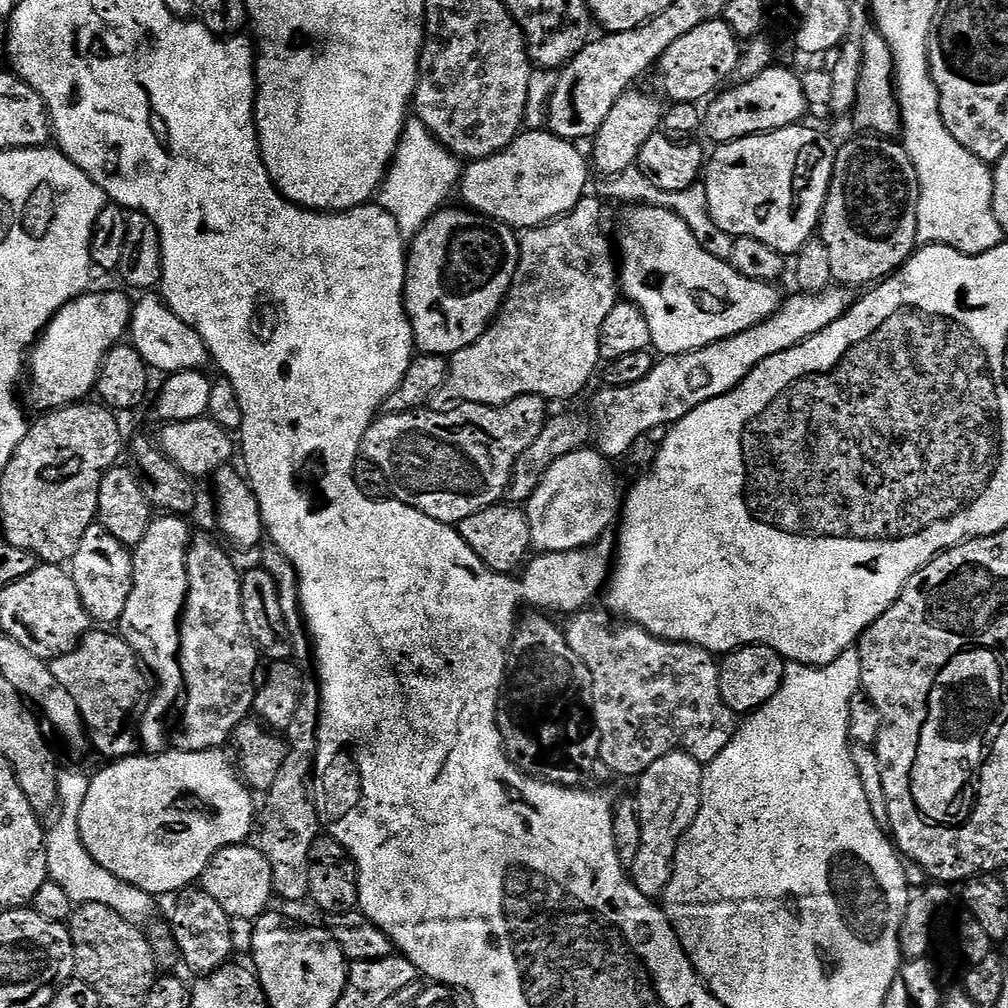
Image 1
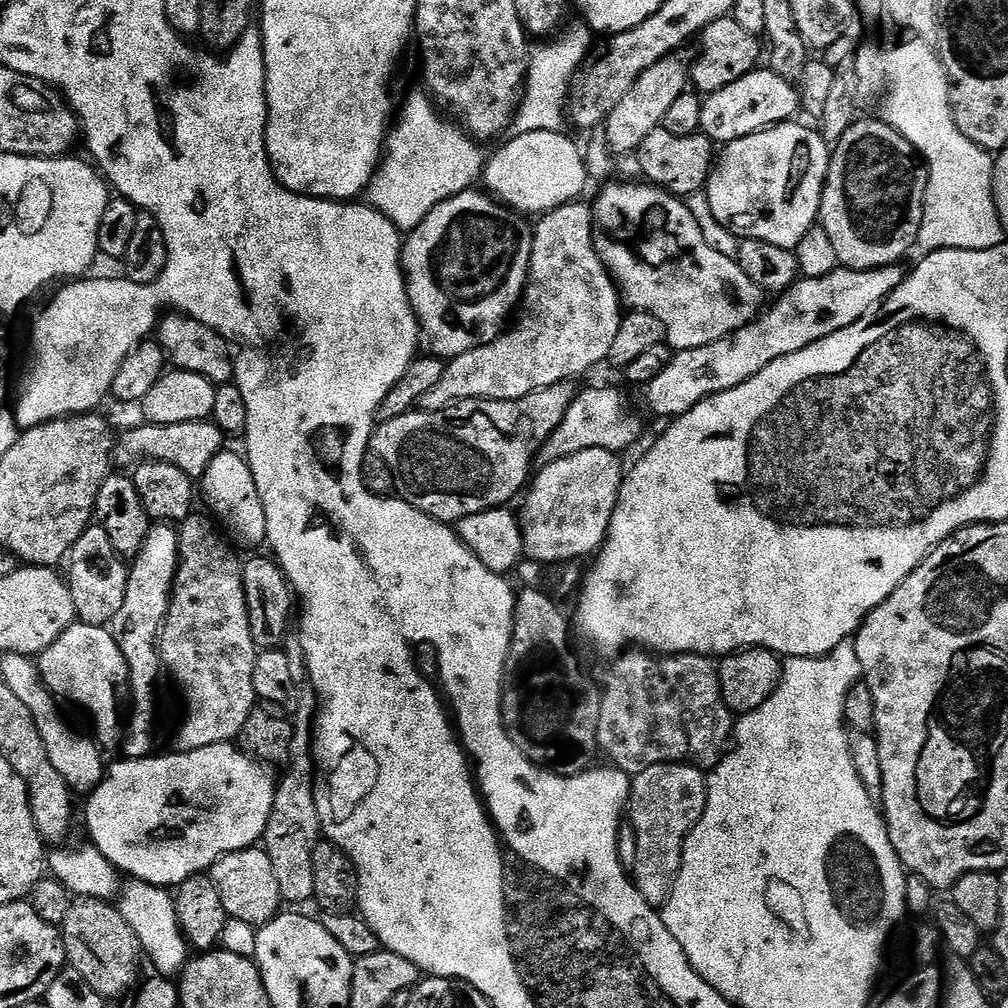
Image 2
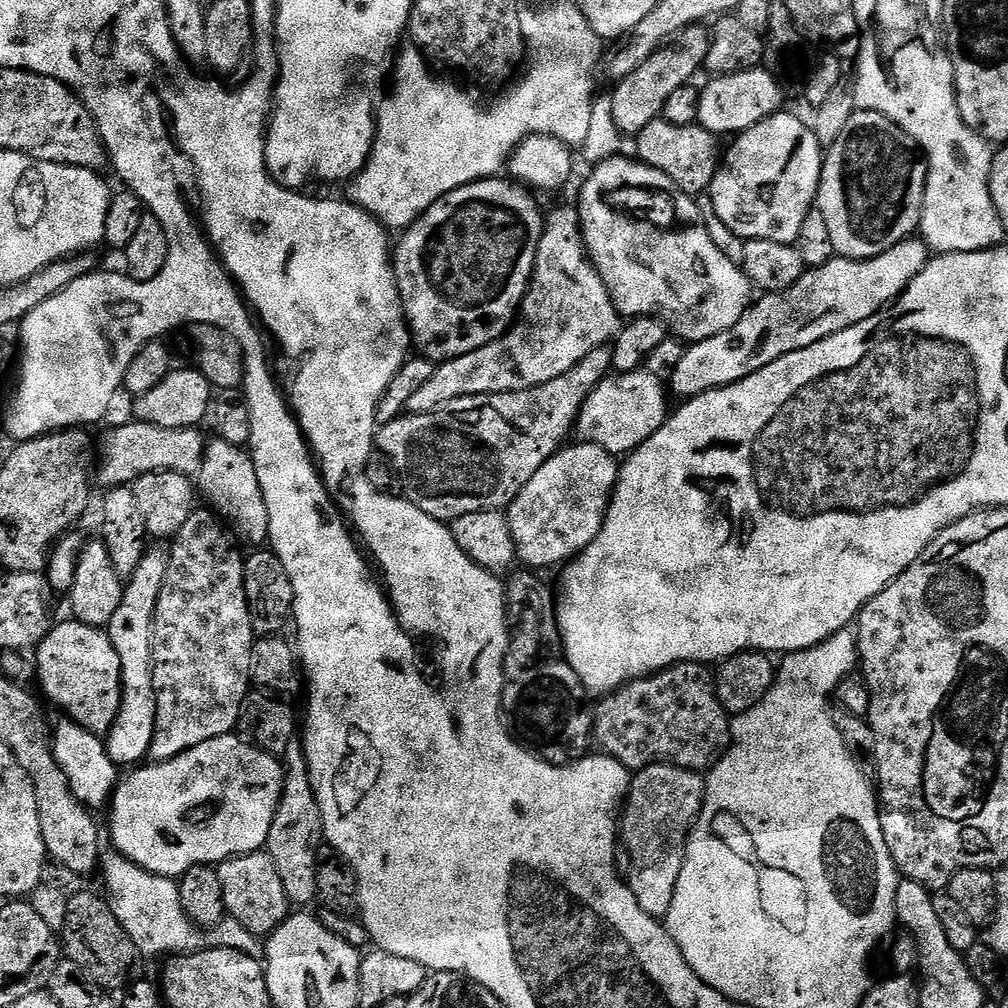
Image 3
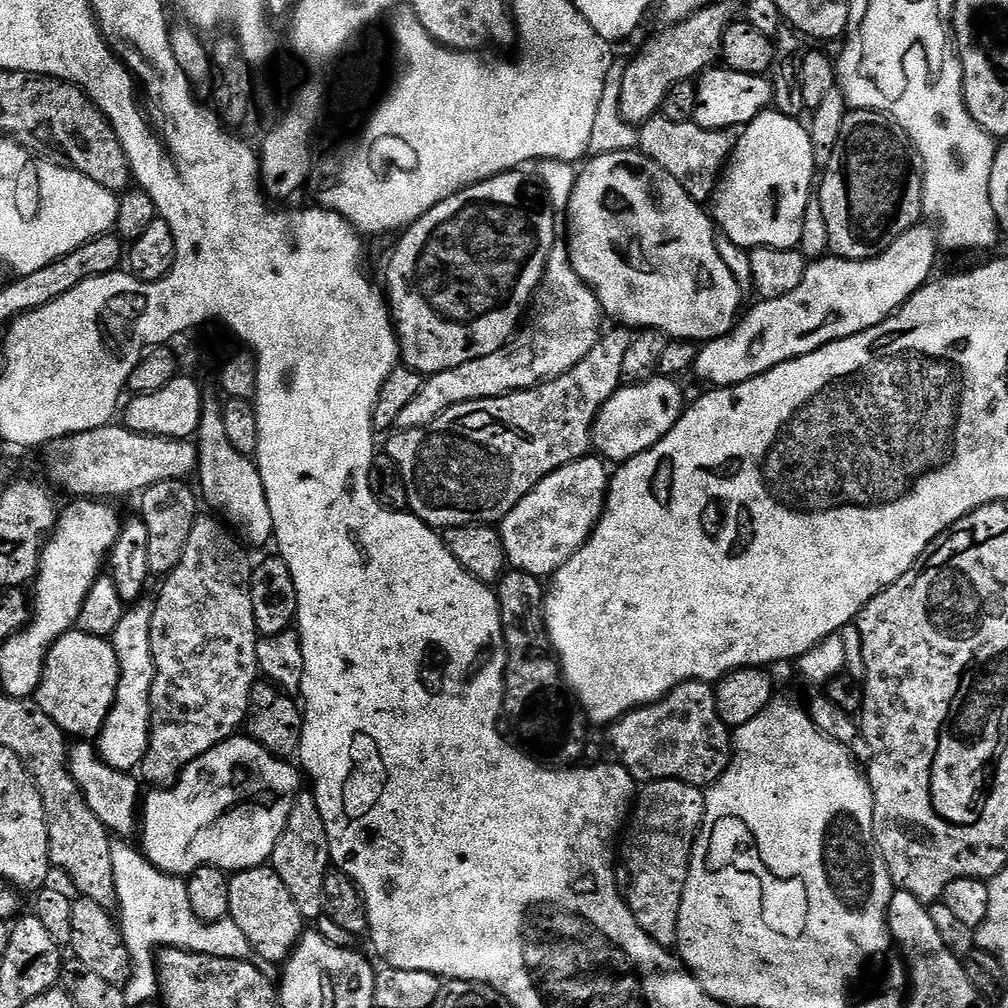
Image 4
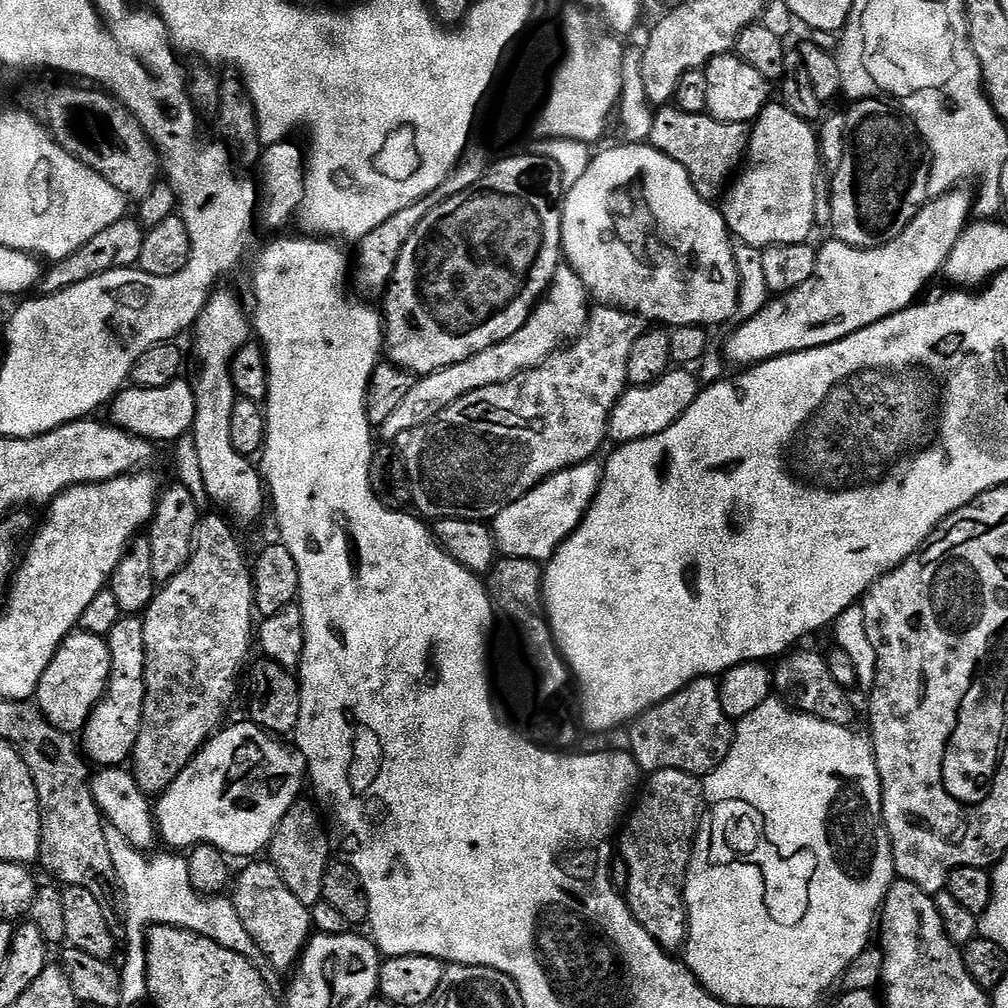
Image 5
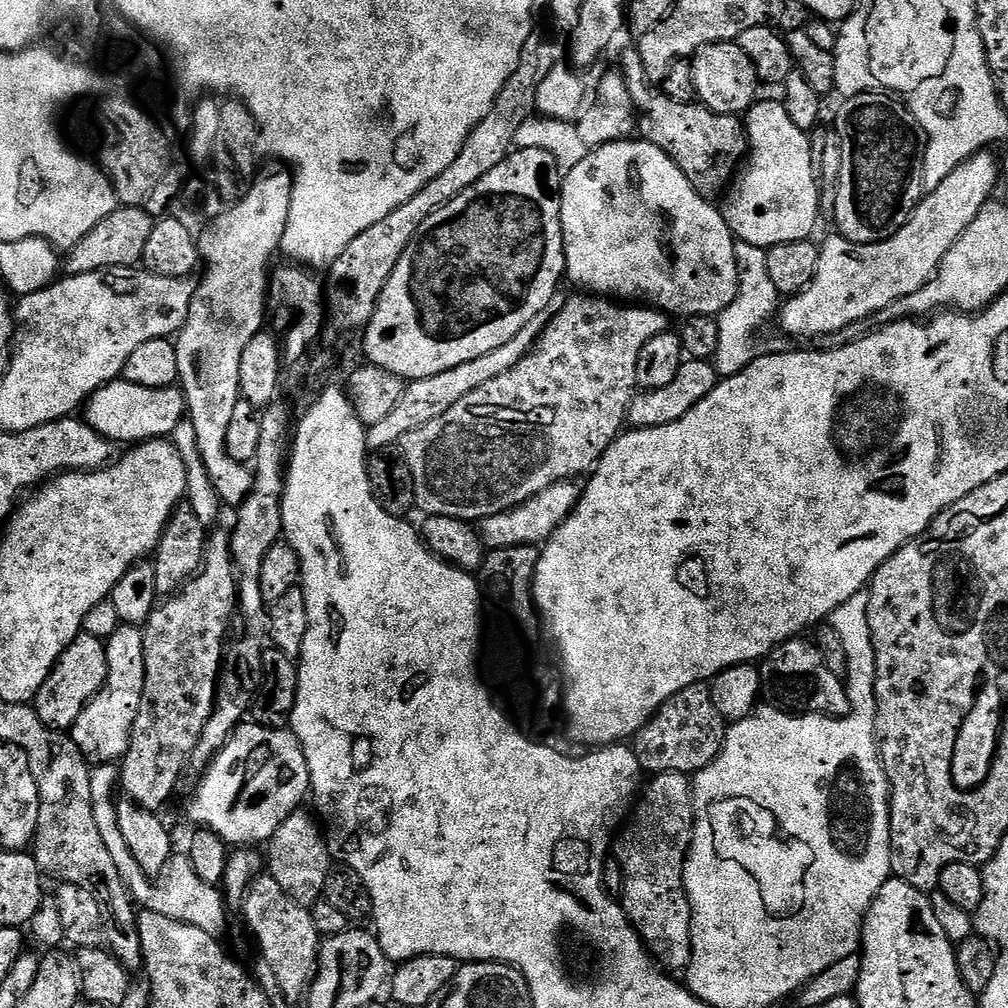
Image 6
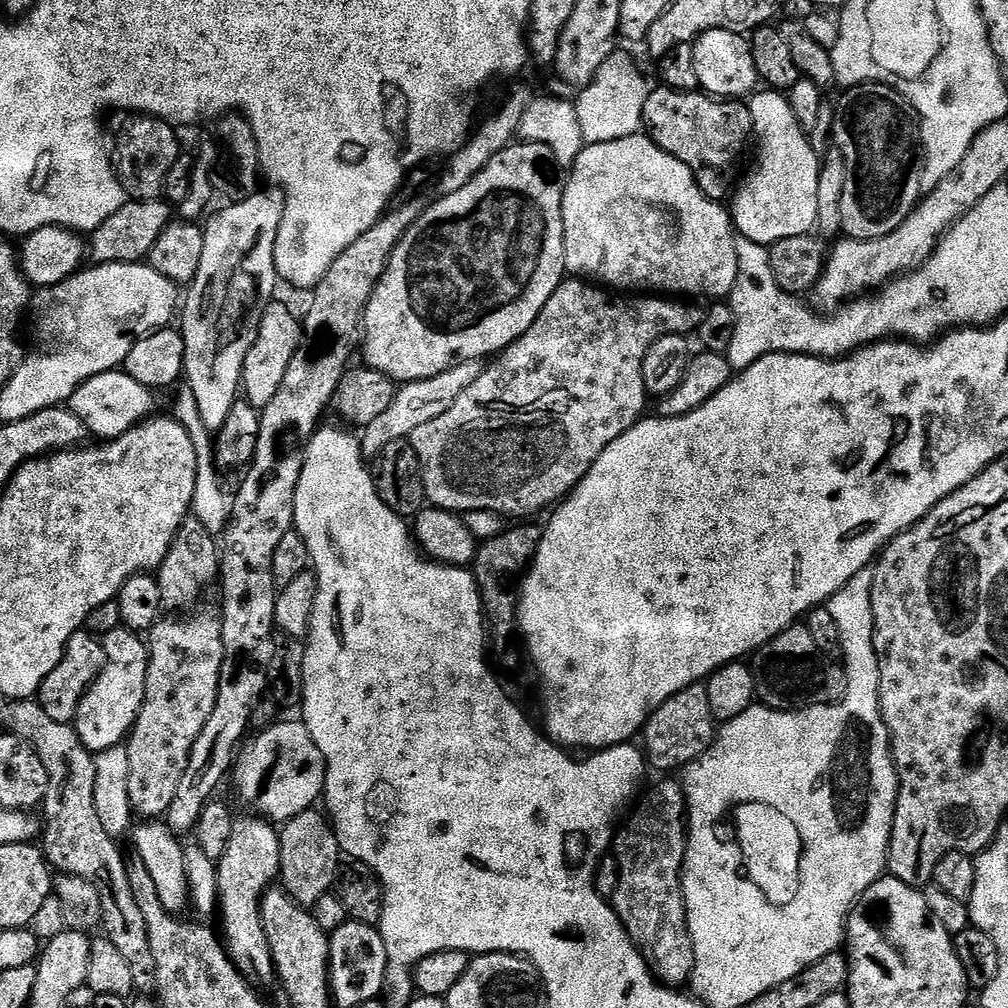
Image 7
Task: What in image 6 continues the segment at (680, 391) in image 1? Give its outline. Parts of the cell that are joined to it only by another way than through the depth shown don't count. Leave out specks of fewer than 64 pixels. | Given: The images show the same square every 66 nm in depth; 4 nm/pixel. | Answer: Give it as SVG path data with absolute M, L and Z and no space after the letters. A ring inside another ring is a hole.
M995 151L976 152L958 165L933 192L927 193L912 212L912 217L901 226L890 238L873 244L856 244L845 236L833 234L819 245L818 266L812 281L794 296L787 297L779 305L778 321L780 328L788 336L828 336L848 328L859 320L868 320L875 312L891 309L897 300L905 300L910 294L922 290L929 280L936 275L942 258L958 242L958 238L978 218L984 205L993 199L992 191L1000 180L1000 168L996 165Z

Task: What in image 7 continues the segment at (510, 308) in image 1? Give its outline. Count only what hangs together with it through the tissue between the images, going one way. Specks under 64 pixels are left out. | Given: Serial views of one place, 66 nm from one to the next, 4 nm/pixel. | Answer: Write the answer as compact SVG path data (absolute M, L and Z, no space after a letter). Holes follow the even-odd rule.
M484 360L462 362L442 374L434 374L434 378L410 380L397 387L396 397L394 402L390 402L390 407L384 413L378 414L378 418L374 418L370 426L363 428L361 436L364 437L359 437L358 440L361 453L365 457L375 458L382 450L386 450L386 446L390 446L390 442L408 440L414 430L418 430L418 426L426 426L426 422L434 422L438 414L446 414L446 410L450 410L450 406L458 402L462 390L466 390L466 386L470 386L484 373L485 367Z

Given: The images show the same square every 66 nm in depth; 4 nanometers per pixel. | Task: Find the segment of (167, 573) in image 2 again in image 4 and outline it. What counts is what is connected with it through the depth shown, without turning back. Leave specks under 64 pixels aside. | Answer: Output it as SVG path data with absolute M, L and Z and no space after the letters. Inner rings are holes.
M136 602L125 611L122 622L111 634L110 643L118 658L119 681L115 698L103 727L98 733L98 751L115 768L136 770L141 767L144 751L148 748L149 730L152 728L149 690L152 688L152 651L150 650L150 622L152 604Z

